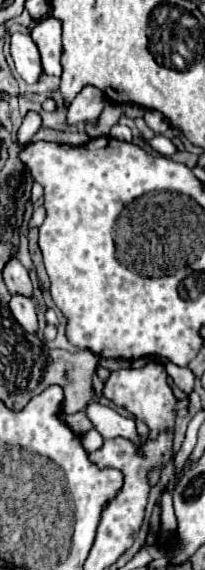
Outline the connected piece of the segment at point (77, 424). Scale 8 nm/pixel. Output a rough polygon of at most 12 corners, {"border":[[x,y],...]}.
{"border":[[85,412],[61,414],[61,420],[75,432],[89,432],[91,420]]}

